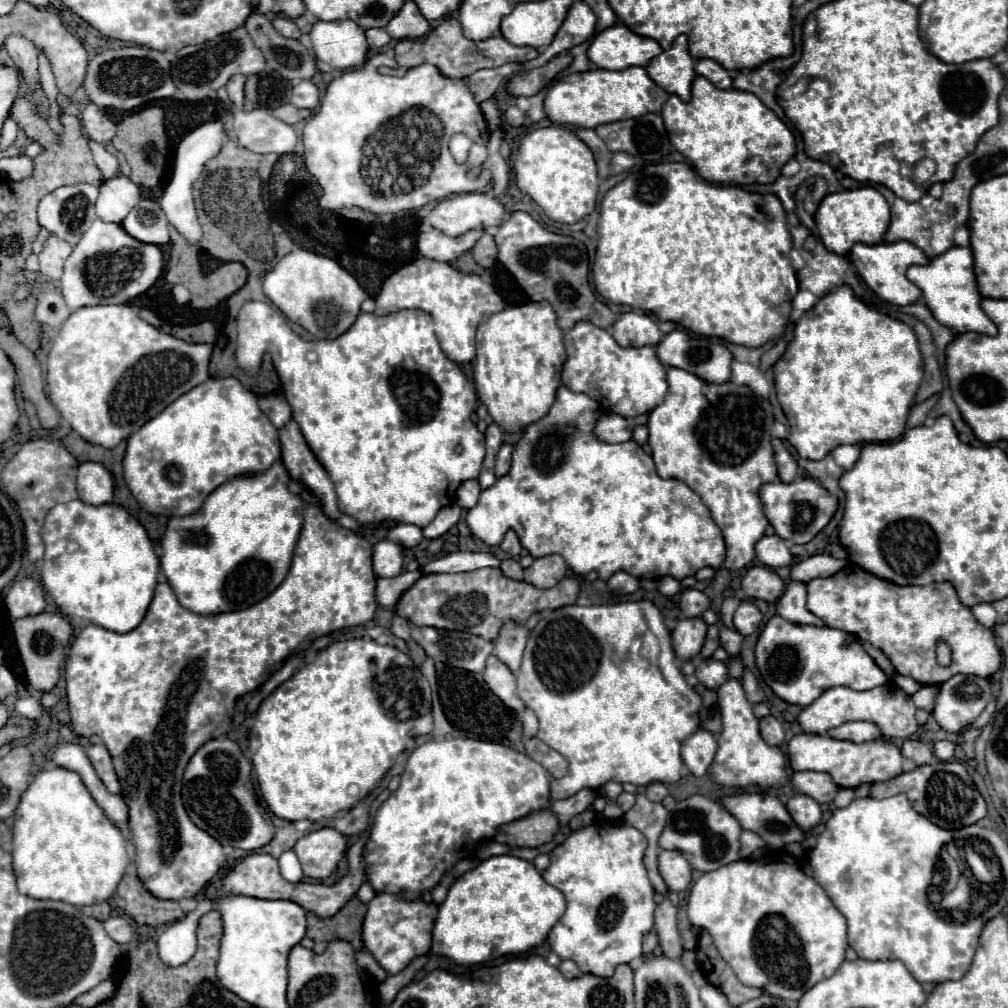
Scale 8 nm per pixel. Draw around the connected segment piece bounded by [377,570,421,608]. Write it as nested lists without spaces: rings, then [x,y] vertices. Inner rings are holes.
[[[403,572],[397,578],[379,578],[377,580],[377,602],[385,608],[393,608],[399,600],[399,596],[421,578],[421,572]]]

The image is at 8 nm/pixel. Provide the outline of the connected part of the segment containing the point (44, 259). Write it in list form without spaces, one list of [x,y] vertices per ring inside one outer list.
[[[51,236],[43,248],[43,252],[39,254],[39,262],[41,262],[41,274],[53,282],[57,282],[63,274],[63,262],[65,258],[73,252],[73,246],[67,244],[65,240]]]

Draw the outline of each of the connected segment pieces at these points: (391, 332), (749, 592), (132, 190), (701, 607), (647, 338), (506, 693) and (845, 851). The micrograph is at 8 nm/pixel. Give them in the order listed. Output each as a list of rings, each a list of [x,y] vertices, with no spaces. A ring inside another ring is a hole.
[[[245,302],[241,312],[239,312],[239,336],[237,336],[237,362],[239,366],[247,372],[253,374],[259,370],[261,364],[261,356],[265,352],[271,352],[273,356],[273,366],[277,370],[277,376],[281,380],[281,386],[289,398],[289,404],[293,408],[293,420],[299,424],[309,448],[313,450],[315,458],[319,460],[319,464],[327,470],[329,478],[335,484],[335,492],[337,492],[337,500],[339,500],[339,510],[349,514],[351,518],[355,518],[359,524],[381,524],[381,522],[395,522],[395,524],[415,524],[419,528],[425,528],[443,506],[453,504],[455,500],[455,490],[459,488],[461,482],[465,482],[467,478],[477,478],[479,476],[479,468],[485,456],[485,436],[477,430],[477,426],[471,422],[471,412],[477,408],[477,394],[475,394],[475,386],[473,382],[463,374],[463,370],[459,368],[459,364],[451,362],[441,346],[439,340],[435,336],[433,330],[433,318],[423,312],[423,310],[399,310],[399,312],[391,312],[385,316],[377,316],[373,312],[361,312],[357,316],[357,320],[353,322],[353,326],[343,332],[341,336],[333,338],[333,340],[317,340],[317,342],[309,342],[299,338],[287,324],[285,316],[269,302]],[[309,350],[317,350],[317,362],[309,362],[305,356]]]
[[[751,566],[741,582],[741,588],[747,598],[777,602],[783,594],[785,582],[767,566]]]
[[[115,176],[101,184],[101,194],[97,200],[97,216],[105,222],[123,222],[125,216],[141,200],[141,190],[127,176]]]
[[[683,590],[681,598],[679,598],[679,610],[685,618],[695,618],[695,616],[701,616],[705,610],[709,608],[709,598],[699,592],[699,590]]]
[[[625,312],[619,320],[609,328],[613,338],[625,346],[657,346],[663,338],[661,330],[653,322],[649,314]]]
[[[489,656],[487,658],[487,668],[483,672],[483,680],[489,686],[489,690],[501,698],[501,702],[505,702],[505,706],[509,706],[515,712],[523,712],[525,704],[521,702],[521,698],[517,698],[515,692],[515,674],[497,658],[497,656]]]
[[[905,794],[893,798],[855,798],[849,806],[837,808],[825,822],[825,832],[817,836],[815,850],[809,852],[809,864],[815,868],[815,882],[827,892],[833,906],[847,920],[849,946],[865,960],[901,960],[919,982],[959,980],[971,966],[979,934],[993,916],[1005,910],[1005,902],[997,902],[973,918],[963,922],[943,920],[929,902],[929,886],[935,872],[935,862],[943,844],[951,842],[951,830],[943,830],[917,814]]]

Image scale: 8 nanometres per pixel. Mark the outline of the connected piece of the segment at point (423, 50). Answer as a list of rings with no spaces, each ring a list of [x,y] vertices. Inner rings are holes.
[[[449,16],[445,18],[429,36],[425,36],[423,40],[399,40],[395,44],[395,60],[403,70],[409,70],[413,66],[419,64],[433,64],[437,66],[437,70],[447,76],[447,78],[465,78],[471,72],[477,72],[481,68],[497,68],[503,66],[507,62],[525,62],[525,60],[535,60],[539,56],[539,52],[535,48],[519,48],[509,44],[503,36],[493,36],[489,40],[483,42],[473,42],[469,38],[463,36],[461,32],[461,24],[457,18]]]

